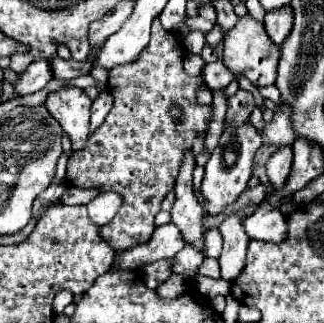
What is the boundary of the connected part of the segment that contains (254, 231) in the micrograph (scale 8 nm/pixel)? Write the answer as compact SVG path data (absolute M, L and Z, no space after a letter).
M267 201L259 203L257 209L243 219L245 233L249 239L263 239L263 241L281 241L285 239L285 217L281 211Z

